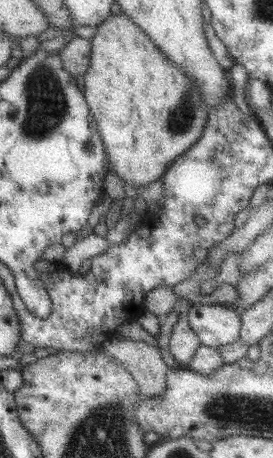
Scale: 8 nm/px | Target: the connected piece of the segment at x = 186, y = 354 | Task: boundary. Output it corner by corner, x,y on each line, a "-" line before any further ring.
184,298
179,299
180,317
172,330
169,340
169,352
175,356
175,360
181,367
187,368
194,355
200,348
201,342
198,335
192,330
189,323
189,309
191,304

